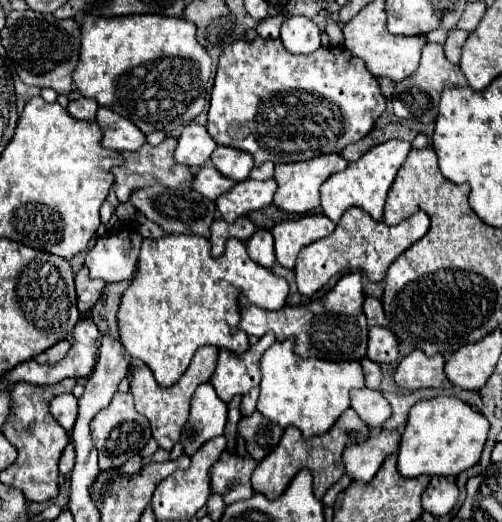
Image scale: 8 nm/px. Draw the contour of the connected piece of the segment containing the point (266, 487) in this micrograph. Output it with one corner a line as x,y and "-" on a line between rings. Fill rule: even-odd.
347,409
327,433
311,437
311,439
305,439
297,427
287,427
279,445
263,461
257,463
253,477
251,477
253,489
257,493
263,493
265,497
275,499
287,489
287,485
291,483
291,479
295,477
297,471
311,469
315,497
323,499
325,491
335,483
335,479
339,479
343,475
343,449
345,449
345,445
349,441
365,441
369,435
371,435
369,427
359,419
359,415
353,409

